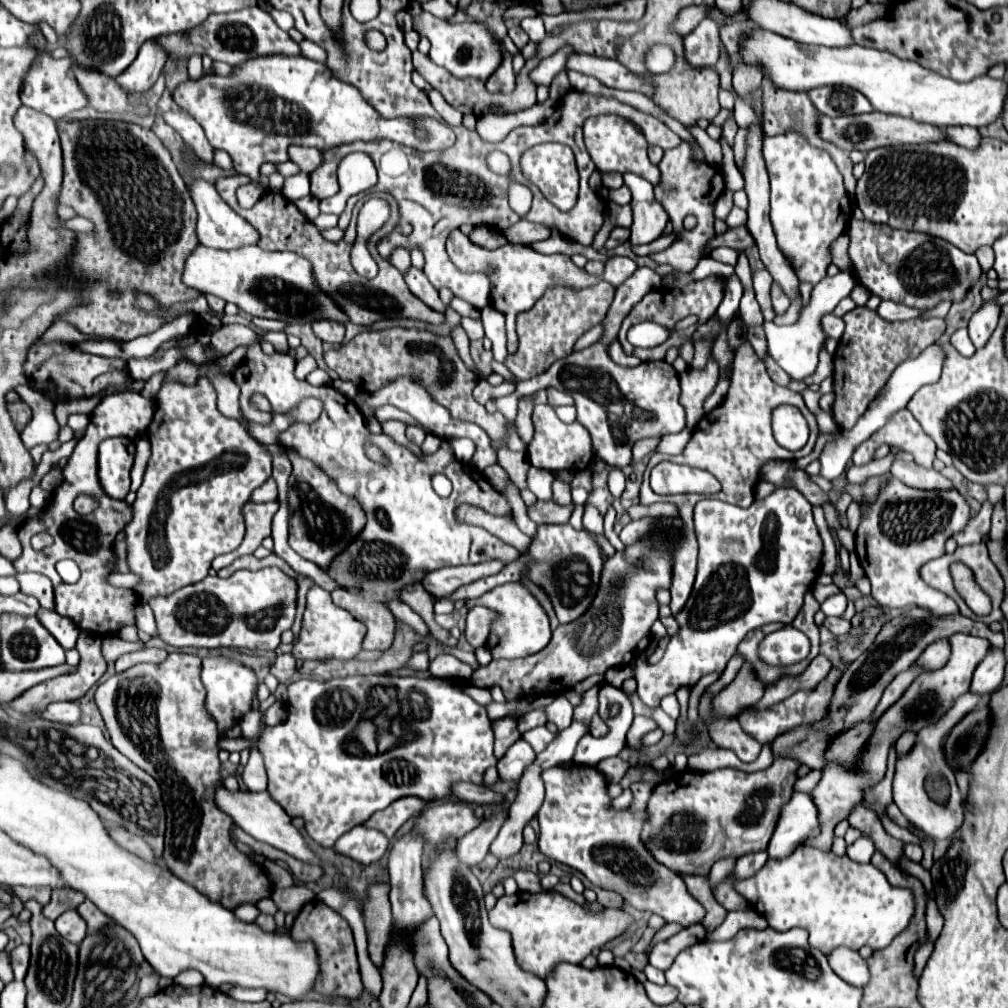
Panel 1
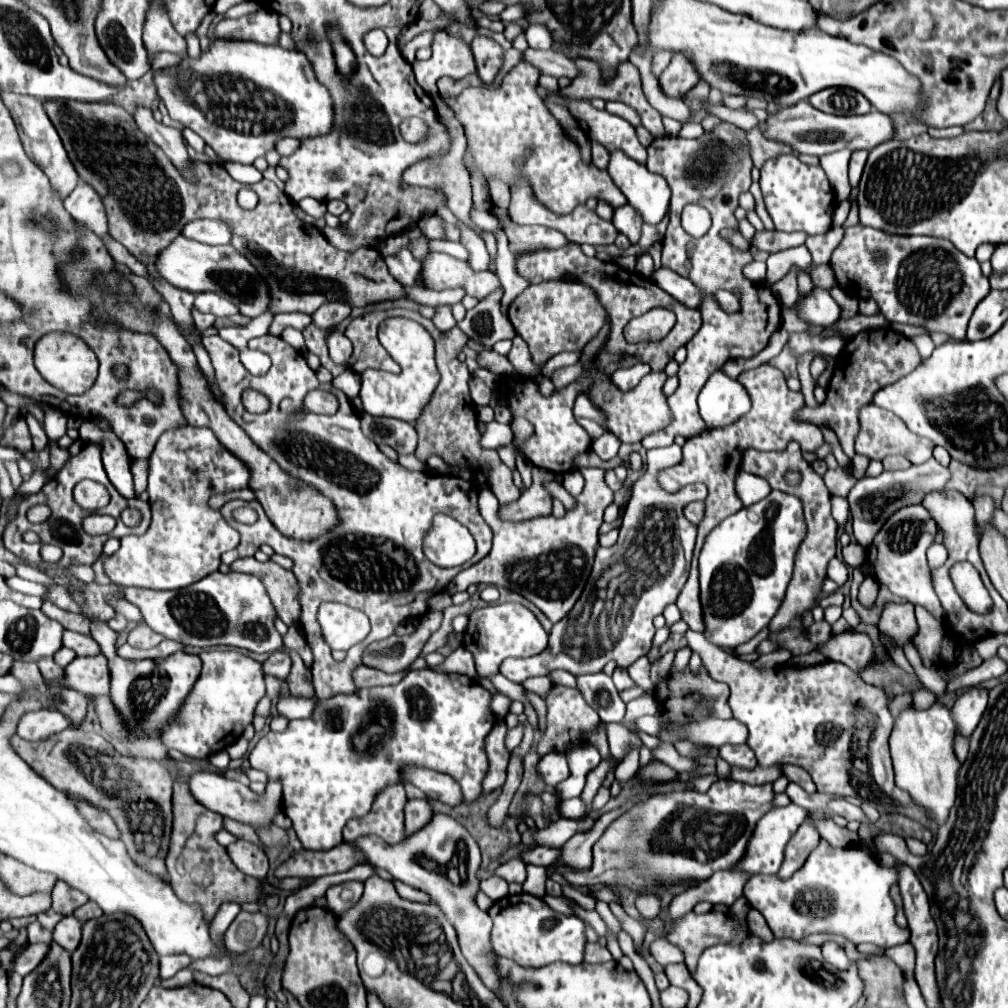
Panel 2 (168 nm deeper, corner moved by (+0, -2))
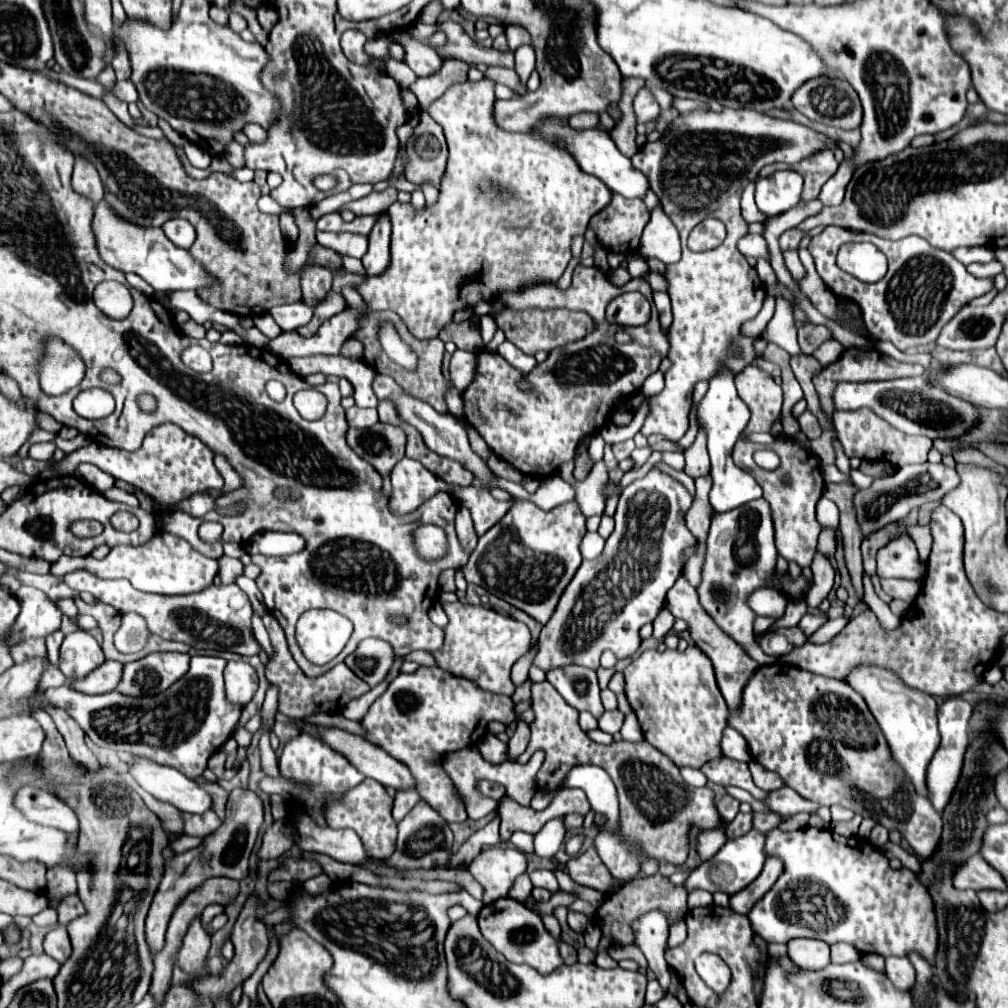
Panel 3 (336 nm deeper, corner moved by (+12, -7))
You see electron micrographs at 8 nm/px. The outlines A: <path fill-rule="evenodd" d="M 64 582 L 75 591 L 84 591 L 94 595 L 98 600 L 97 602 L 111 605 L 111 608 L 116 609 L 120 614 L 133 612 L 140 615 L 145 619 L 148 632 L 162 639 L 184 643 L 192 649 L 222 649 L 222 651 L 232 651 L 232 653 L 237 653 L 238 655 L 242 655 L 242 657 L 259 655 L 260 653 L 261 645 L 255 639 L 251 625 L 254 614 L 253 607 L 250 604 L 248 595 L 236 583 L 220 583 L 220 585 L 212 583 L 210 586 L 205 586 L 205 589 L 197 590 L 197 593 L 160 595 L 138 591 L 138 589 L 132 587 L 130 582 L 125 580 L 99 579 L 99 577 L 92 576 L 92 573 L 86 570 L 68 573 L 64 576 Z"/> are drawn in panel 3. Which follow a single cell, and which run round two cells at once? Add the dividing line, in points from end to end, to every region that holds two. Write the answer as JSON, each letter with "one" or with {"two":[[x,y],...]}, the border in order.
{"A":"one"}

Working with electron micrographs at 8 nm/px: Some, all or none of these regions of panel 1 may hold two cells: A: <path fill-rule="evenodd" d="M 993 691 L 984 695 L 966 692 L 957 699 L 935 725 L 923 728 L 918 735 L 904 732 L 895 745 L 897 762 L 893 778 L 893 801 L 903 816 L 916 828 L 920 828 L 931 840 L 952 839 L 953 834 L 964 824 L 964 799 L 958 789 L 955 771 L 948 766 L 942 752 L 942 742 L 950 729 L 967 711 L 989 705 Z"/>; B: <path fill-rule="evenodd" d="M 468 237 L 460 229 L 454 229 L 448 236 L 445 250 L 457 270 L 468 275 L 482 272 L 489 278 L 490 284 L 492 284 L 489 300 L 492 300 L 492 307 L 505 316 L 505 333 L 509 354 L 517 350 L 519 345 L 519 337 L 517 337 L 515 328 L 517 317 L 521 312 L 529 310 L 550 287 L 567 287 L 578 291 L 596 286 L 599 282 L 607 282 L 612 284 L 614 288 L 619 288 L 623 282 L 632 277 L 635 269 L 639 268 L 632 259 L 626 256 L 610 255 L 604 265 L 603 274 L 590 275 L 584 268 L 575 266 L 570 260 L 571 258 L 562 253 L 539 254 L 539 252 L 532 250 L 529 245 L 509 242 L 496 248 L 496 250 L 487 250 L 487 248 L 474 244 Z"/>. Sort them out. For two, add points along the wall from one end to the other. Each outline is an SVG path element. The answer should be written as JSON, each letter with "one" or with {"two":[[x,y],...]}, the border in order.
{"A":{"two":[[917,735],[915,743],[908,752],[897,759]]},"B":"one"}

